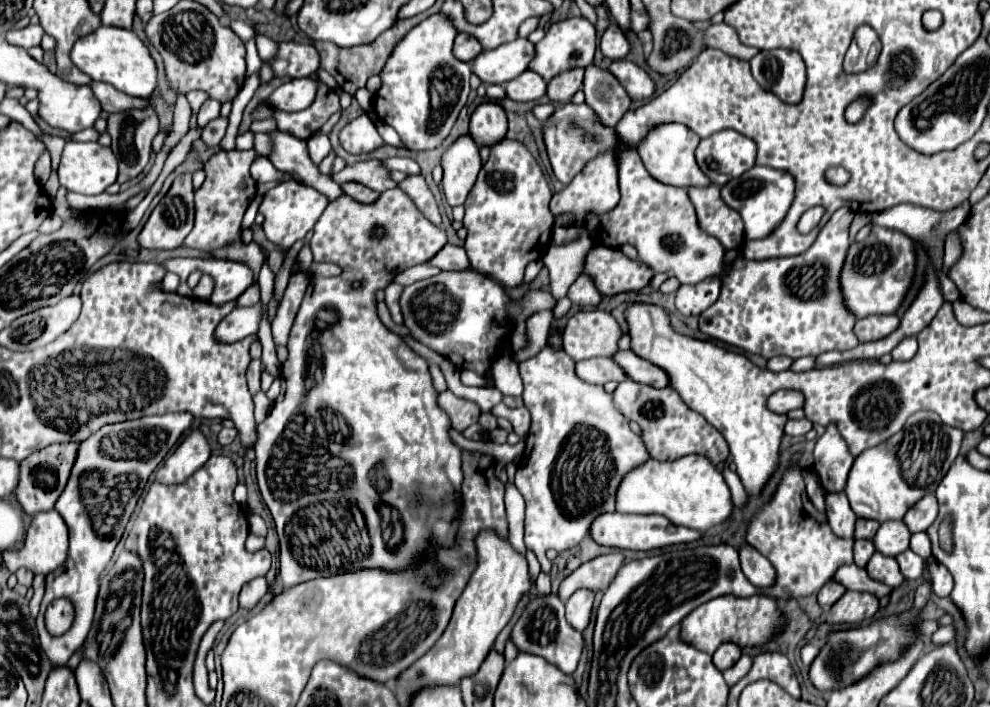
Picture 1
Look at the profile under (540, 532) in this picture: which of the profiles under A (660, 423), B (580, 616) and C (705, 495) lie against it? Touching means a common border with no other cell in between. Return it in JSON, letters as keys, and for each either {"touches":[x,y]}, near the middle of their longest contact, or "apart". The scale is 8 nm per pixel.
{"A":{"touches":[619,410]},"B":"apart","C":{"touches":[623,480]}}

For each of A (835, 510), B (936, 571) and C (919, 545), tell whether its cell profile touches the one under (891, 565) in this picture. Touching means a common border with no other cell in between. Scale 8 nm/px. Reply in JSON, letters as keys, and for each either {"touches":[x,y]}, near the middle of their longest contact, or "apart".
{"A":"apart","B":"apart","C":"apart"}

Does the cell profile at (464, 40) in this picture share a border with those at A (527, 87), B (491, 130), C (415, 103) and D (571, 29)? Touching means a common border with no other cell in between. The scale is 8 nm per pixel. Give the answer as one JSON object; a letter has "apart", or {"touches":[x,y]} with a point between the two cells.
{"A":"apart","B":"apart","C":{"touches":[453,52]},"D":"apart"}

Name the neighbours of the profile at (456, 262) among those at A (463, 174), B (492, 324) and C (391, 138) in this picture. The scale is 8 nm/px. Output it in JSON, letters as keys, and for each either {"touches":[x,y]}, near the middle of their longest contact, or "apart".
{"A":"apart","B":{"touches":[455,270]},"C":"apart"}

